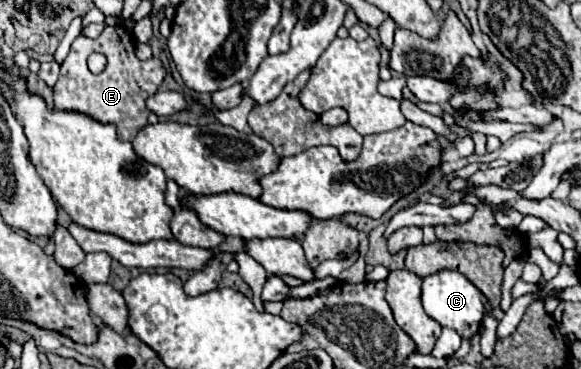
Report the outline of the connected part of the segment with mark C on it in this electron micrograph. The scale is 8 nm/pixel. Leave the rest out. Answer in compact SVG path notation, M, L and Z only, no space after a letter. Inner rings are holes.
M441 270L435 276L423 278L423 308L433 320L455 330L463 340L471 340L479 332L485 314L481 292L463 274L451 270Z

